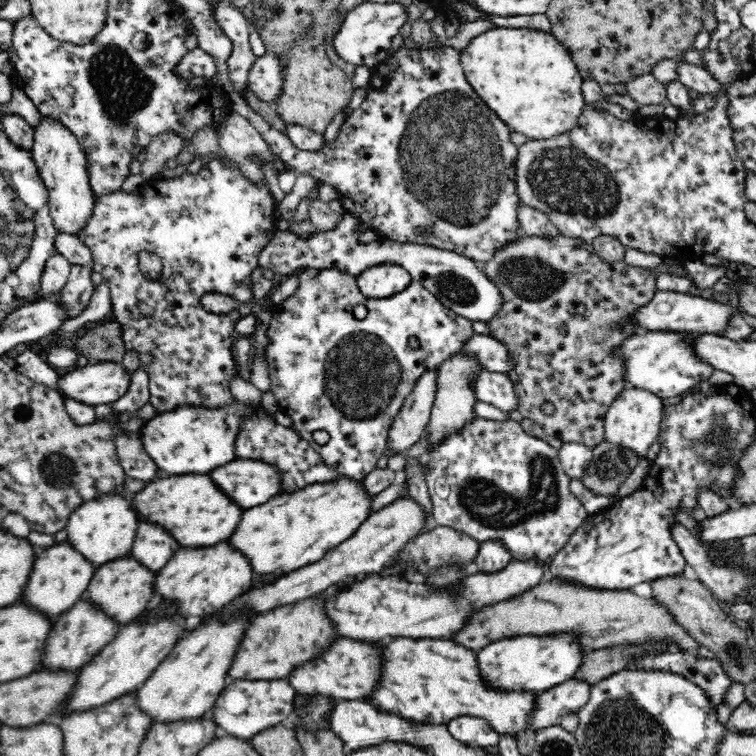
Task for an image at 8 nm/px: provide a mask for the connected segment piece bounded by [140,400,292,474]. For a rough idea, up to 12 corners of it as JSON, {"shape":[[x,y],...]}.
{"shape":[[237,400],[178,406],[143,424],[160,470],[208,474],[234,460],[246,415],[280,411]]}

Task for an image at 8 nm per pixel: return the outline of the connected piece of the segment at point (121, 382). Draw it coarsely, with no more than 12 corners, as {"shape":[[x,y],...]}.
{"shape":[[82,362],[59,375],[63,397],[116,402],[134,378],[121,362]]}

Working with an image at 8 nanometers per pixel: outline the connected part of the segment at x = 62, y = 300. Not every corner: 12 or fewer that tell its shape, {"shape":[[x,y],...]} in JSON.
{"shape":[[73,264],[56,294],[68,320],[84,312],[96,285],[93,267]]}

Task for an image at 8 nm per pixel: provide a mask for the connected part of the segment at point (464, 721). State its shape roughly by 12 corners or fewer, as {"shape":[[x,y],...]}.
{"shape":[[453,718],[447,730],[474,747],[496,747],[500,736],[486,719]]}

